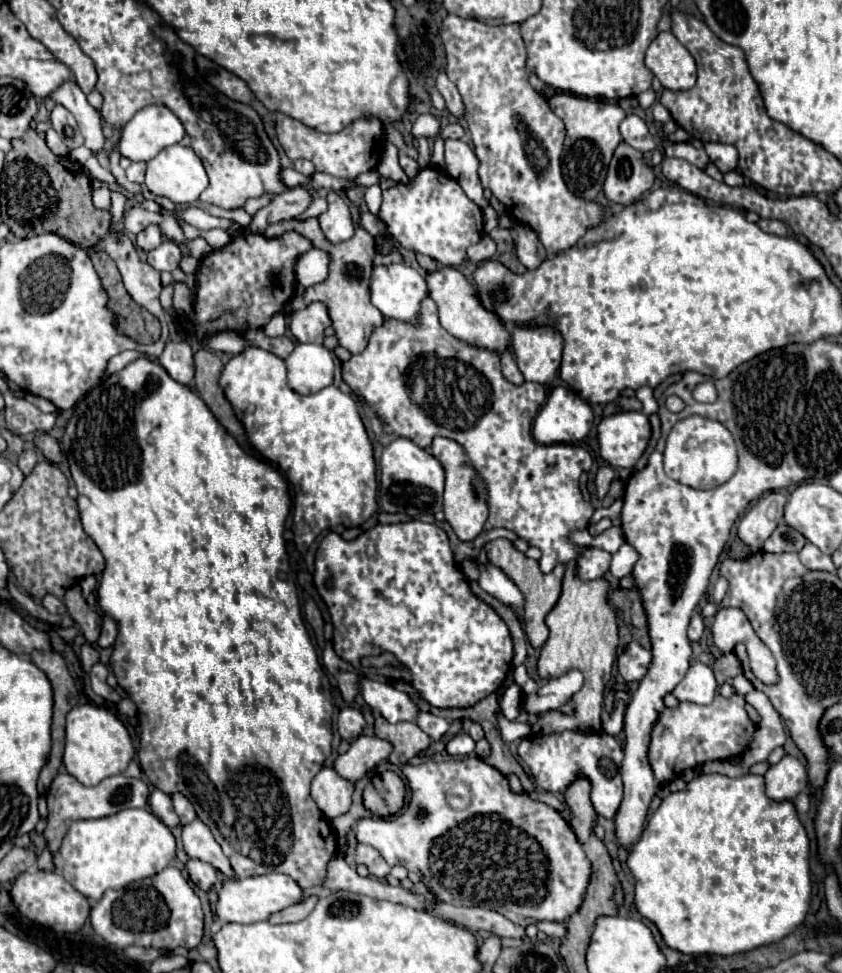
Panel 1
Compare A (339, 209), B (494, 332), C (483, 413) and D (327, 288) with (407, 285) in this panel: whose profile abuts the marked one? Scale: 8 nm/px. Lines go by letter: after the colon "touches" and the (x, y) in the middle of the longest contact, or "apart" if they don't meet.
A: apart
B: touches (427, 286)
C: touches (402, 321)
D: touches (371, 300)

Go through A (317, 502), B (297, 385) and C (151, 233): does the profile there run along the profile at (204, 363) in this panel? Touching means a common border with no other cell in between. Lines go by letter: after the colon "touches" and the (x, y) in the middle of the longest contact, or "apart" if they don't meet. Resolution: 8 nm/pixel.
A: touches (230, 403)
B: apart
C: apart

